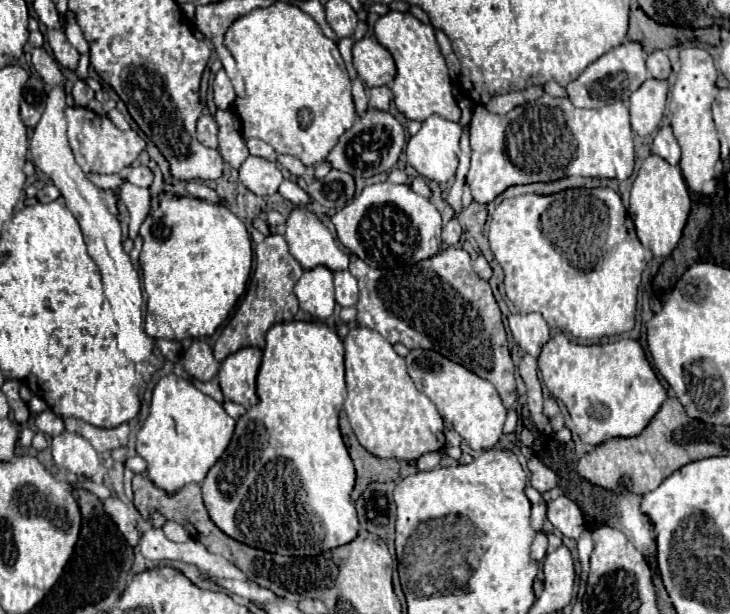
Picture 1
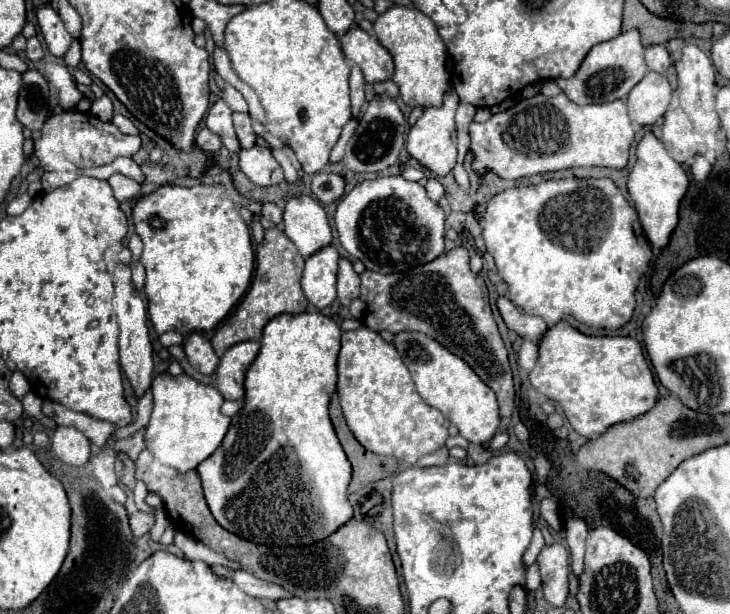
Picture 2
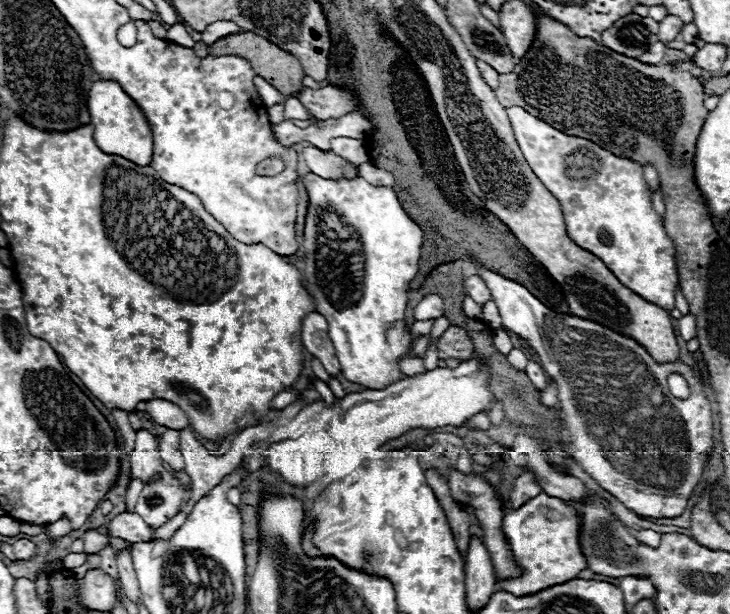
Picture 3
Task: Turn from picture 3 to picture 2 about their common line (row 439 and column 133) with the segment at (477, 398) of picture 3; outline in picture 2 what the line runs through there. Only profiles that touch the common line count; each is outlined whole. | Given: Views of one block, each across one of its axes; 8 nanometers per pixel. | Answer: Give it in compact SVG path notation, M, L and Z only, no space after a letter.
M129 266L116 268L116 298L114 298L114 312L120 324L120 366L128 378L128 384L132 386L132 392L136 398L142 398L152 384L152 344L148 336L147 305L143 299L134 293Z

